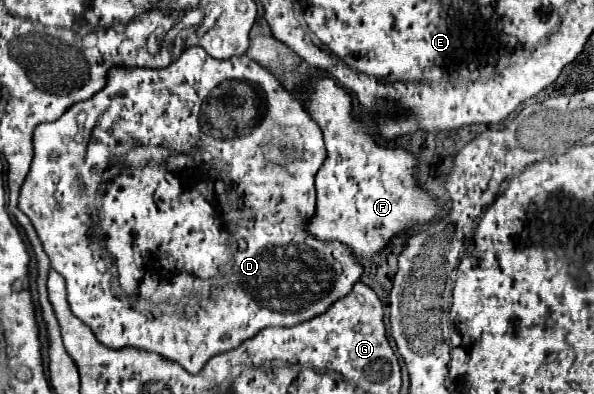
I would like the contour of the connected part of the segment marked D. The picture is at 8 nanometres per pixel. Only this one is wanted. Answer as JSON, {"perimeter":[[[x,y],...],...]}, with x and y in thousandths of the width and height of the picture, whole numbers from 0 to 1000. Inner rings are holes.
{"perimeter":[[[316,119],[316,129],[310,129],[310,140],[303,140],[303,150],[296,150],[296,160],[290,160],[279,175],[236,175],[229,185],[209,180],[205,170],[185,175],[182,211],[178,211],[175,231],[165,231],[155,251],[128,261],[101,302],[94,302],[88,312],[64,317],[57,332],[57,409],[54,409],[51,439],[47,439],[47,449],[37,470],[37,485],[34,485],[34,530],[51,551],[54,571],[57,571],[57,581],[74,622],[74,637],[84,652],[86,680],[94,683],[111,708],[114,769],[118,769],[121,794],[131,799],[131,810],[138,810],[158,840],[158,850],[168,871],[178,871],[178,881],[185,881],[185,871],[189,871],[189,886],[202,886],[205,876],[253,886],[253,891],[276,901],[279,911],[300,916],[316,947],[337,947],[354,906],[377,896],[377,891],[387,891],[387,886],[397,886],[407,865],[428,855],[444,830],[455,830],[455,825],[492,830],[498,820],[508,820],[515,810],[525,810],[525,805],[545,794],[559,769],[566,769],[569,759],[586,749],[593,739],[593,723],[606,708],[609,678],[599,657],[593,657],[593,647],[586,647],[582,627],[572,627],[572,617],[535,612],[532,602],[512,591],[512,581],[508,581],[512,561],[519,551],[525,551],[525,541],[532,530],[529,444],[539,429],[539,419],[545,414],[542,404],[549,404],[549,388],[545,388],[545,358],[542,358],[539,322],[519,297],[519,287],[508,277],[508,266],[498,251],[492,251],[492,241],[471,216],[471,206],[455,180],[448,180],[441,165],[418,150],[414,140],[391,145],[384,155],[367,155],[367,150],[357,150],[340,119]],[[226,368],[279,368],[290,383],[300,383],[300,393],[276,409],[276,414],[256,409],[242,429],[239,424],[215,429],[175,475],[172,444],[185,424],[185,398],[209,398],[226,378]],[[377,424],[387,439],[387,459],[391,459],[394,480],[387,475],[387,464],[380,464],[380,475],[377,475]],[[387,485],[397,495],[397,520],[387,510]],[[165,596],[172,602],[175,622],[168,617]],[[192,673],[199,678],[199,693],[202,693],[202,703],[199,703],[202,723],[195,718]],[[330,708],[337,708],[337,723],[327,723],[327,734],[323,734],[323,718]],[[222,734],[229,734],[232,749],[242,754],[241,769],[226,764],[227,754],[219,751]],[[244,759],[259,769],[259,779],[269,779],[269,774],[283,779],[283,789],[258,787]]]}

